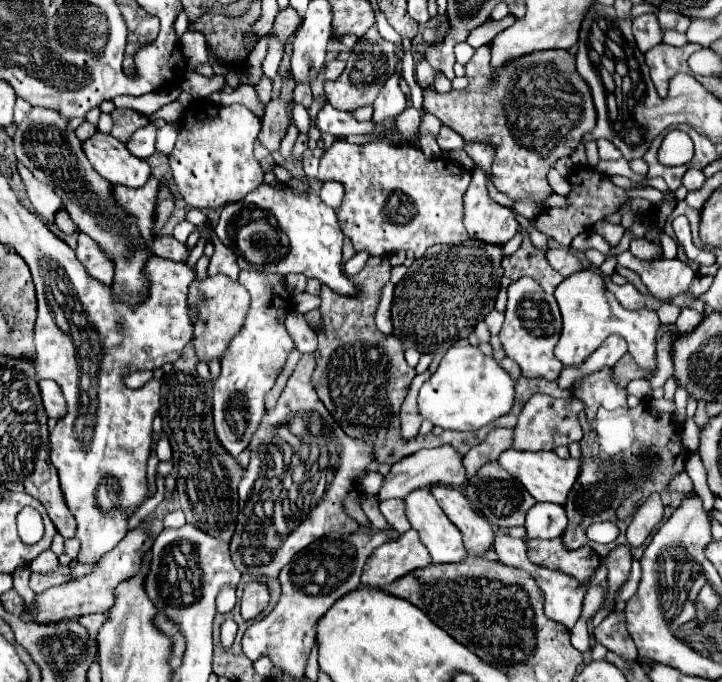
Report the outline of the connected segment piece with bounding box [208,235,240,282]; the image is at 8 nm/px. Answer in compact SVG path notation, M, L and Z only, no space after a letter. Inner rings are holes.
M216 235L211 238L211 241L216 246L216 250L214 250L214 256L210 258L210 264L208 264L208 276L226 274L236 282L238 274L240 274L240 268L236 264L234 252L230 248L224 248L224 244L220 244L220 240Z

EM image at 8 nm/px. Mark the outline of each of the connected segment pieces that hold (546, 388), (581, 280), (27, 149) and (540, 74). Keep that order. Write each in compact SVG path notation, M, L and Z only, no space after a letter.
M386 256L370 258L368 264L360 274L346 275L348 280L360 290L358 296L342 296L334 292L328 286L322 286L320 298L322 298L322 318L324 328L318 334L318 350L316 350L316 368L312 374L312 384L318 392L318 398L322 404L330 410L330 414L336 418L336 422L348 432L350 436L370 436L376 440L378 446L386 446L386 462L394 464L396 460L402 460L404 456L414 454L422 448L434 448L440 444L452 444L462 454L466 454L472 446L480 444L488 432L500 426L514 428L520 410L528 402L528 398L536 392L546 392L556 398L570 398L570 390L560 390L556 382L540 380L540 378L520 378L516 382L516 396L514 406L508 414L496 418L494 422L486 424L484 428L478 428L476 432L444 432L442 436L416 436L408 442L400 440L400 422L398 422L398 410L402 400L406 398L406 386L416 376L414 368L410 368L404 360L404 348L400 340L394 336L382 334L374 326L374 312L380 300L380 288L390 280L390 262Z
M584 268L570 276L566 276L556 288L554 296L562 310L562 336L556 344L556 356L564 366L580 364L588 354L592 354L608 334L618 334L628 342L628 350L640 368L656 370L656 332L660 328L660 320L656 320L656 312L652 310L626 310L620 306L616 296L604 288L604 276L598 268Z
M32 108L28 120L16 128L14 134L16 158L44 184L50 184L62 198L66 212L80 232L94 238L116 264L114 274L114 296L124 302L138 302L140 294L146 292L148 280L142 274L144 262L148 260L148 248L142 242L138 224L122 208L116 208L110 198L110 182L106 182L90 164L82 152L82 142L74 132L66 130L66 120L58 112Z
M490 44L476 48L474 56L466 64L468 88L450 90L446 94L436 92L436 88L424 88L424 110L434 112L444 126L460 132L464 140L482 140L496 146L496 158L492 164L492 182L510 200L532 200L538 206L554 192L548 184L548 170L562 156L570 156L578 146L580 138L596 126L596 108L592 102L590 86L576 72L576 56L568 50L542 50L520 56L506 62L498 70L490 66Z

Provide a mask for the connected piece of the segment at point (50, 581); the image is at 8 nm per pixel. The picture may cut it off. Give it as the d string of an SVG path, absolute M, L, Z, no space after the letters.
M60 566L58 572L52 572L52 574L32 574L30 576L30 588L36 592L36 594L42 594L44 590L52 588L52 586L58 586L58 584L64 584L72 580L70 576L70 568L64 568Z

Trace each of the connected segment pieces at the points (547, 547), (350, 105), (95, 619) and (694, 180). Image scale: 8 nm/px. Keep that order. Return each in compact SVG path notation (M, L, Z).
M524 536L524 540L528 544L528 558L534 564L550 570L562 570L564 574L576 578L580 584L588 584L600 566L600 556L590 546L568 550L560 544L560 538L532 540Z
M372 26L372 32L368 32L364 36L364 40L358 40L352 48L352 54L346 62L346 68L342 72L342 76L334 82L324 82L324 90L326 90L326 100L336 108L336 110L356 110L360 106L368 106L372 104L372 100L376 100L380 88L384 86L384 80L388 80L392 76L396 64L396 56L394 56L394 46L390 42L384 42L376 30L376 26Z
M102 612L102 614L86 614L86 616L74 618L74 622L82 624L88 630L88 636L92 640L98 640L98 632L100 632L100 626L104 624L104 620L108 620L108 612Z
M688 168L688 172L684 174L684 180L682 180L682 184L688 188L688 190L698 190L698 188L702 188L702 184L704 184L704 174L700 172L700 170L696 170L696 168Z

